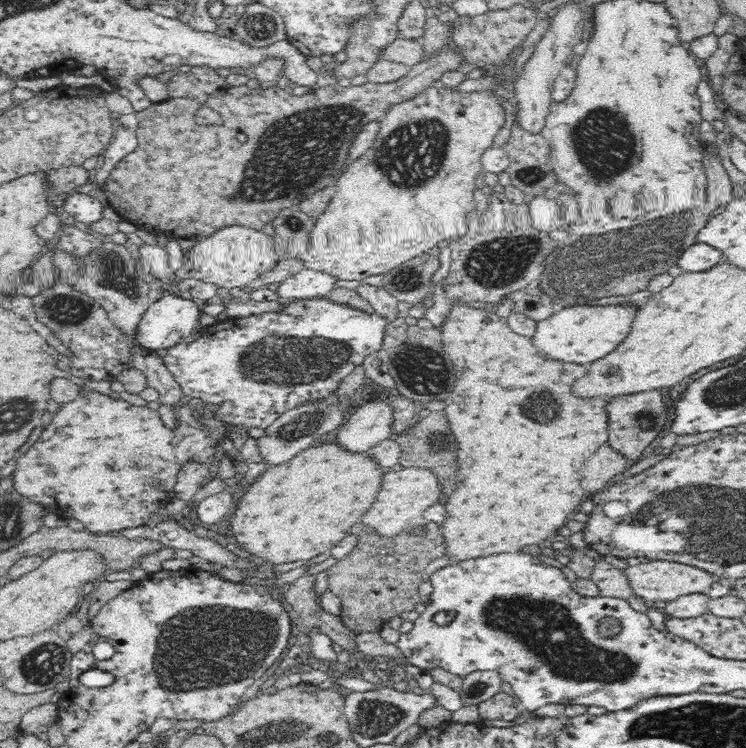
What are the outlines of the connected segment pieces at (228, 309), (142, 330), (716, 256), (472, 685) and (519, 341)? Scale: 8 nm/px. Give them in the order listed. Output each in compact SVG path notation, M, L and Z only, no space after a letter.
M224 287L218 288L216 295L220 299L219 303L222 304L222 308L224 308L224 314L226 314L228 319L234 320L272 312L272 310L280 310L282 306L285 306L285 304L279 303L276 300L256 302L256 300L250 300L247 297L234 298L229 293L229 289Z
M160 291L147 310L143 312L136 341L150 349L170 348L180 344L184 338L199 329L201 310L198 308L196 302L187 295L181 293L174 295Z
M700 243L688 248L680 256L677 266L683 273L704 273L721 266L723 262L724 256L719 250Z
M479 671L471 676L463 678L459 695L463 706L478 706L482 702L488 702L500 693L504 680L501 673L494 671Z
M460 297L452 298L447 315L441 320L439 329L442 335L442 348L450 355L456 372L458 372L458 380L456 380L456 390L452 392L452 400L448 400L446 416L448 416L449 426L452 430L452 434L456 436L458 440L458 446L460 446L460 452L458 452L458 458L460 458L460 474L458 474L458 484L456 484L456 492L452 494L450 502L446 504L446 510L448 510L448 516L444 522L440 522L439 529L442 532L442 538L444 540L442 547L442 555L448 558L449 564L456 564L464 562L464 560L482 558L484 556L490 556L494 554L504 553L519 553L528 548L528 546L545 546L550 541L557 538L557 533L560 528L565 525L572 517L574 512L578 511L578 508L588 497L588 494L584 494L584 490L580 488L580 478L578 478L578 468L584 466L584 462L602 446L606 444L608 440L608 430L606 430L606 412L604 412L604 404L596 404L596 400L588 399L586 402L582 400L572 400L568 388L572 386L574 378L578 378L583 374L586 374L587 367L582 364L566 364L566 362L558 362L558 360L552 360L546 354L540 354L536 352L533 340L530 340L528 336L522 336L516 334L513 330L510 330L508 319L504 316L498 316L494 309L480 309L476 306L472 306L472 301L464 301Z

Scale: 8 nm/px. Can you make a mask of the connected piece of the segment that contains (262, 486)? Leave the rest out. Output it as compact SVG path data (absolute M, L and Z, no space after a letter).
M338 439L334 442L310 445L296 453L288 462L267 466L255 483L248 486L234 514L232 532L248 552L271 563L310 560L318 554L329 553L350 533L352 526L372 508L384 484L384 465L372 453L352 451Z

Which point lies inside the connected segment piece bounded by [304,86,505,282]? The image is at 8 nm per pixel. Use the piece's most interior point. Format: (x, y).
(413, 190)

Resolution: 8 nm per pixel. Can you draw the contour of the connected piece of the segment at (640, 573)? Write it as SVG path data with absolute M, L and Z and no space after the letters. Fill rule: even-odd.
M612 555L605 556L602 560L620 565L620 567L626 567L633 592L650 604L656 601L664 601L668 604L687 594L708 593L710 586L716 584L718 580L716 575L707 570L671 560L651 560L650 562L640 563L635 566L629 566L626 564L626 559Z

